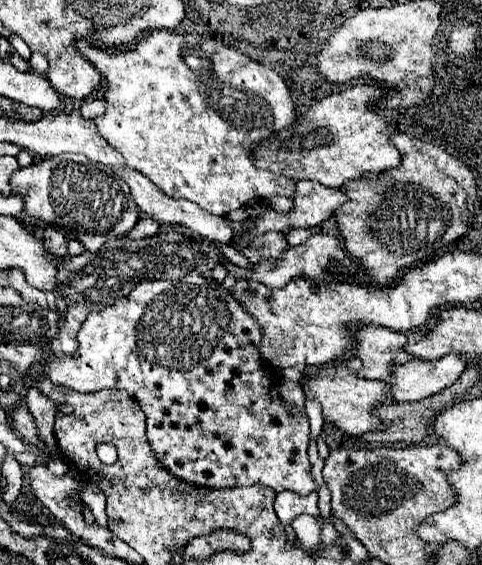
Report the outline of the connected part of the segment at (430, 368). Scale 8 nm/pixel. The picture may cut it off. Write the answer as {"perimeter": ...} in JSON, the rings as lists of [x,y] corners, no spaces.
{"perimeter":[[[448,354],[432,362],[414,358],[404,364],[396,364],[388,380],[388,396],[394,402],[418,402],[454,384],[464,372],[464,368],[464,360],[456,354]]]}

